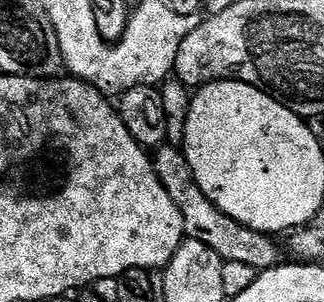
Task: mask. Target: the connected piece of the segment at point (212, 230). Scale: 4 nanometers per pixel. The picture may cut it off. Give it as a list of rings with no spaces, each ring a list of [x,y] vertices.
[[[159,147],[153,153],[152,163],[154,173],[160,178],[164,190],[168,190],[172,202],[176,202],[184,218],[184,230],[189,239],[204,242],[204,246],[212,246],[212,250],[220,254],[222,261],[229,262],[231,265],[232,263],[247,264],[248,267],[254,268],[253,270],[278,267],[283,256],[281,250],[274,245],[275,237],[254,232],[248,226],[236,222],[231,216],[225,216],[200,190],[200,186],[194,180],[190,164],[186,161],[186,153],[181,147]]]

